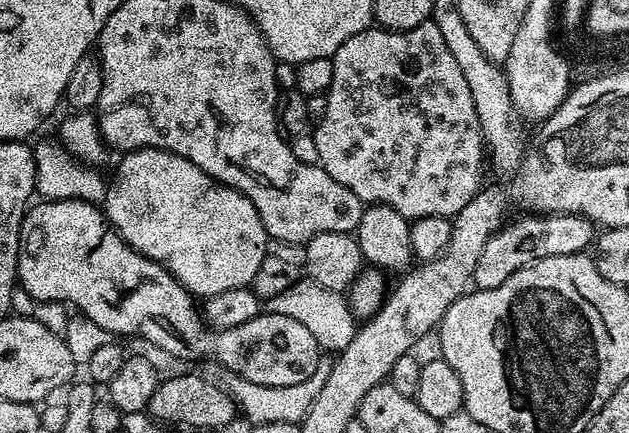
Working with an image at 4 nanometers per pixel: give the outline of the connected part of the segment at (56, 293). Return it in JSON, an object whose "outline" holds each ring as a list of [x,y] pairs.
{"outline":[[[51,199],[36,203],[22,217],[17,282],[21,290],[28,292],[37,302],[79,307],[85,318],[96,321],[96,325],[110,332],[111,336],[139,335],[178,359],[215,359],[220,366],[227,367],[230,375],[239,375],[256,385],[300,385],[300,381],[308,381],[308,377],[316,373],[319,345],[312,333],[298,321],[260,313],[252,321],[244,321],[244,325],[227,327],[223,331],[211,329],[199,304],[198,307],[194,304],[197,303],[195,296],[180,285],[175,275],[127,245],[101,206],[89,203],[87,199]]]}

